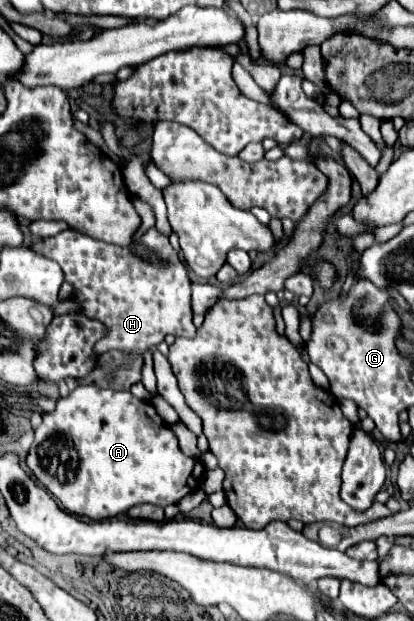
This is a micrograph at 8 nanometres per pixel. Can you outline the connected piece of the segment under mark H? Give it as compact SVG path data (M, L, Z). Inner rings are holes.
M156 227L134 239L134 245L154 253L158 263L134 255L130 247L96 241L72 229L46 237L30 247L34 253L60 263L64 279L74 287L74 301L80 303L78 313L108 327L108 335L96 343L98 353L110 349L144 353L164 341L166 333L178 333L178 337L196 335L190 309L188 267L178 257L178 251L174 251L168 237L156 231Z

